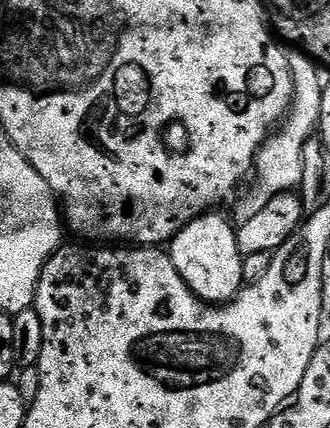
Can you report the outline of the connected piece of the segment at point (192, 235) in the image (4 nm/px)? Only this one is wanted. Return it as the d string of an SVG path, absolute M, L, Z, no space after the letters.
M208 212L181 228L169 243L171 262L185 280L185 284L208 304L230 302L245 283L243 280L244 255L239 253L236 227L230 226L219 212Z

